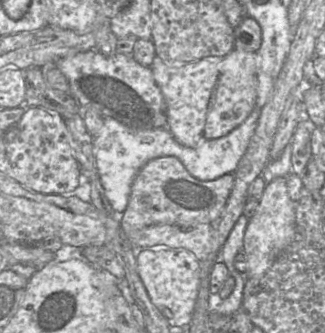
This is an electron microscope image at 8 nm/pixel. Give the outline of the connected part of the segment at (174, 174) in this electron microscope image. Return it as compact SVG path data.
M175 156L153 158L141 167L132 182L129 202L120 226L128 234L153 224L195 226L216 223L223 213L233 183L233 173L202 181L192 176Z

